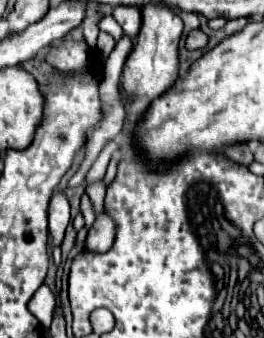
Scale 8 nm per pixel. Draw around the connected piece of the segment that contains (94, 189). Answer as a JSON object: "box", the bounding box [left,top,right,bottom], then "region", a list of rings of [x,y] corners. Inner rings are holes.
{"box":[86,180,106,214],"region":[[[98,180],[98,182],[90,184],[90,186],[86,186],[86,194],[90,196],[96,214],[102,214],[104,212],[104,196],[106,196],[106,184],[104,184],[104,180]]]}

